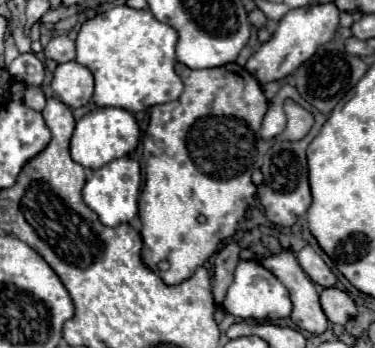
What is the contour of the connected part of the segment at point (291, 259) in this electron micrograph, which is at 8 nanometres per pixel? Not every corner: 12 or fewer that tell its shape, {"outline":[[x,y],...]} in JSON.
{"outline":[[289,250],[263,256],[261,264],[289,290],[291,320],[323,332],[327,316],[311,278]]}

